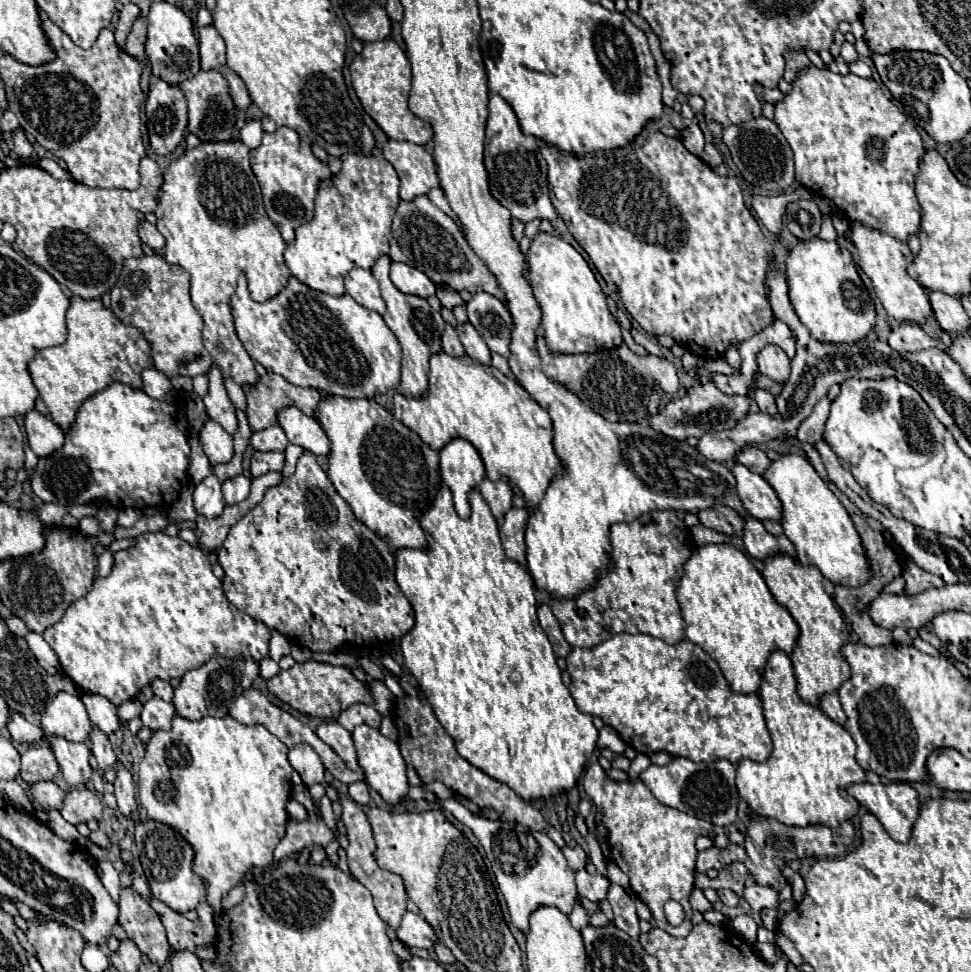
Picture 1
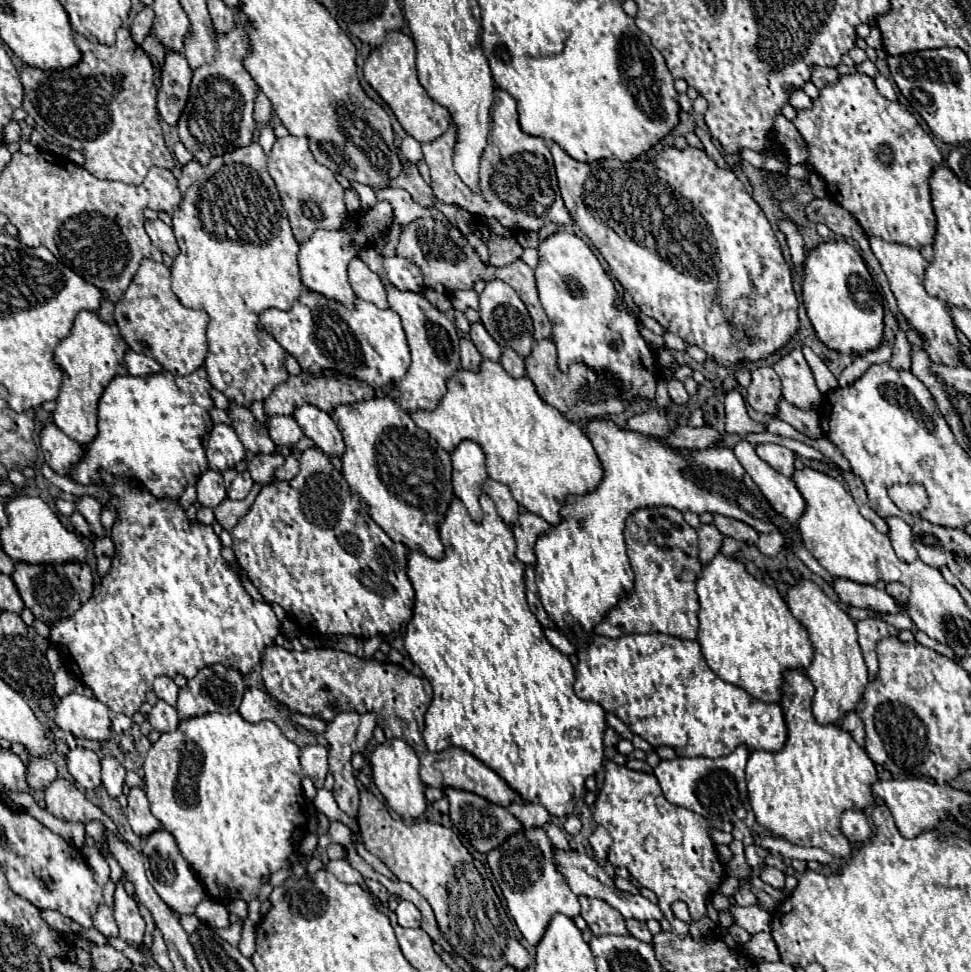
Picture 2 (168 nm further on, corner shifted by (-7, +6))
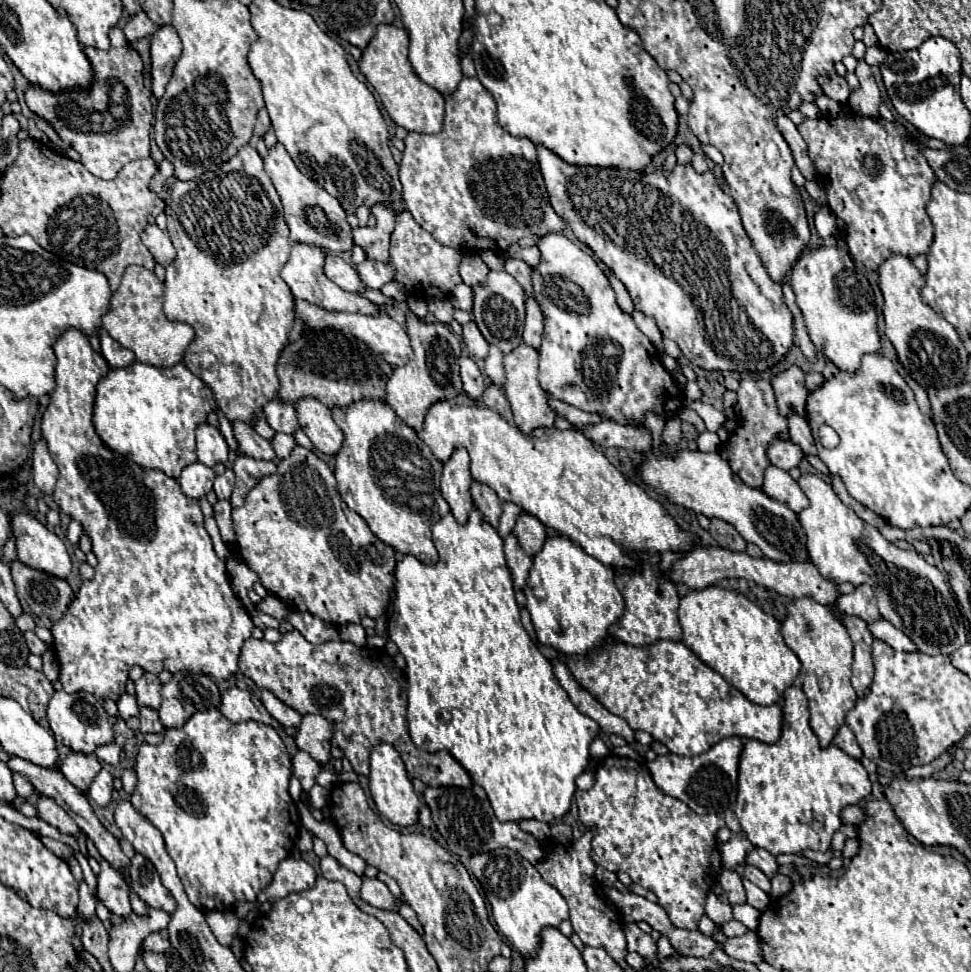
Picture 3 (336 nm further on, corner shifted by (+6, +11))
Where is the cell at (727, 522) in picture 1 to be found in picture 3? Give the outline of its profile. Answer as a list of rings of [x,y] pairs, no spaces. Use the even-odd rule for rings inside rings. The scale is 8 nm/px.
[[[710,519],[710,529],[708,531],[718,541],[720,547],[730,549],[730,551],[746,551],[746,541],[726,521],[722,521],[722,519]]]

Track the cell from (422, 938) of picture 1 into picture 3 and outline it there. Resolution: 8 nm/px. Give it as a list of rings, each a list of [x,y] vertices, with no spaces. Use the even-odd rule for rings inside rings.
[[[362,877],[362,889],[360,889],[360,899],[372,907],[378,909],[388,909],[388,911],[398,911],[398,901],[394,895],[388,891],[386,883],[382,883],[378,877]]]

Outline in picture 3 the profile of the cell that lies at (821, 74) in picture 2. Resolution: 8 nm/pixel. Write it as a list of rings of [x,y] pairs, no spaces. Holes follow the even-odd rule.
[[[820,77],[820,83],[822,83],[822,89],[824,93],[834,99],[834,101],[840,101],[840,103],[846,103],[848,101],[848,95],[850,95],[850,87],[846,83],[844,77]]]

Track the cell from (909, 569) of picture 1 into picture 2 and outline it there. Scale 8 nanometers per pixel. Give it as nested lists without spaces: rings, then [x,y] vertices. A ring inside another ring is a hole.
[[[891,582],[887,584],[887,594],[891,594],[899,604],[905,604],[909,600],[909,588],[905,584],[899,584],[899,582]]]

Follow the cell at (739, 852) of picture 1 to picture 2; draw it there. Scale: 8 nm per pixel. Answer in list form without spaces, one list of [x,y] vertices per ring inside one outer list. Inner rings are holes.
[[[755,844],[747,846],[747,848],[745,848],[747,864],[749,864],[753,870],[761,869],[761,866],[764,866],[764,860],[767,852],[767,850],[759,846],[755,846]]]

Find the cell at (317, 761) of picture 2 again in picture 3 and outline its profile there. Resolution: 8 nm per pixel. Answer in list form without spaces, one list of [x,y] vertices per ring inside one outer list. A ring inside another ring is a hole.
[[[304,751],[296,753],[296,757],[292,759],[292,765],[294,765],[294,777],[302,783],[302,789],[310,791],[310,787],[316,783],[316,775],[320,771],[320,765]]]

